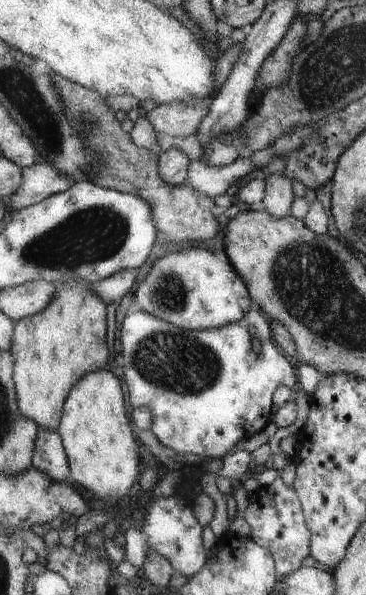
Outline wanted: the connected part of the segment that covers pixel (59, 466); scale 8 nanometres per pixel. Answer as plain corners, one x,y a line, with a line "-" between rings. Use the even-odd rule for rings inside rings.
97,370
87,376
80,377
77,384
69,392
69,399
65,406
60,429
41,427
37,440
34,467
48,473
55,481
71,480
77,485
93,492
102,501
115,503
120,497
125,497
131,491
139,475
139,445
135,443
135,435
131,431
127,411
125,411
125,397
121,391
119,379
111,371

